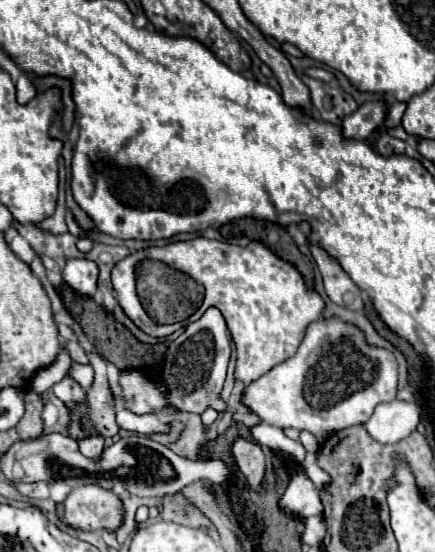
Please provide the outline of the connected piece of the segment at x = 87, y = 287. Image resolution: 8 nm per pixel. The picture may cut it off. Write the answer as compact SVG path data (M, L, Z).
M69 259L63 269L64 283L67 283L81 297L95 295L97 275L99 275L99 269L89 259Z

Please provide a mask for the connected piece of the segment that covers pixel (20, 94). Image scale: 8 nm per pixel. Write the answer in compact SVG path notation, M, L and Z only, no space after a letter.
M19 71L19 77L15 81L15 89L17 89L17 103L19 105L27 105L35 97L33 81L23 71Z

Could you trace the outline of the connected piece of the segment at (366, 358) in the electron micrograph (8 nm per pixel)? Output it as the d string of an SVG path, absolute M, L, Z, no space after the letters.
M339 317L317 319L305 329L305 337L293 357L261 375L251 387L243 391L243 405L251 407L265 423L275 427L295 427L297 431L309 431L317 441L325 441L331 433L347 429L351 425L365 423L377 403L387 403L397 397L397 359L389 349L369 345L363 331Z

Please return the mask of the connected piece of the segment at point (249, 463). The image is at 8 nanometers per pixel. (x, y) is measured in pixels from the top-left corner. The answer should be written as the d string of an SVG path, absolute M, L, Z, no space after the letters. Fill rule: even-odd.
M237 439L233 443L233 457L235 457L241 473L247 477L249 487L253 491L263 491L267 459L265 459L265 453L261 451L261 447L247 439Z

